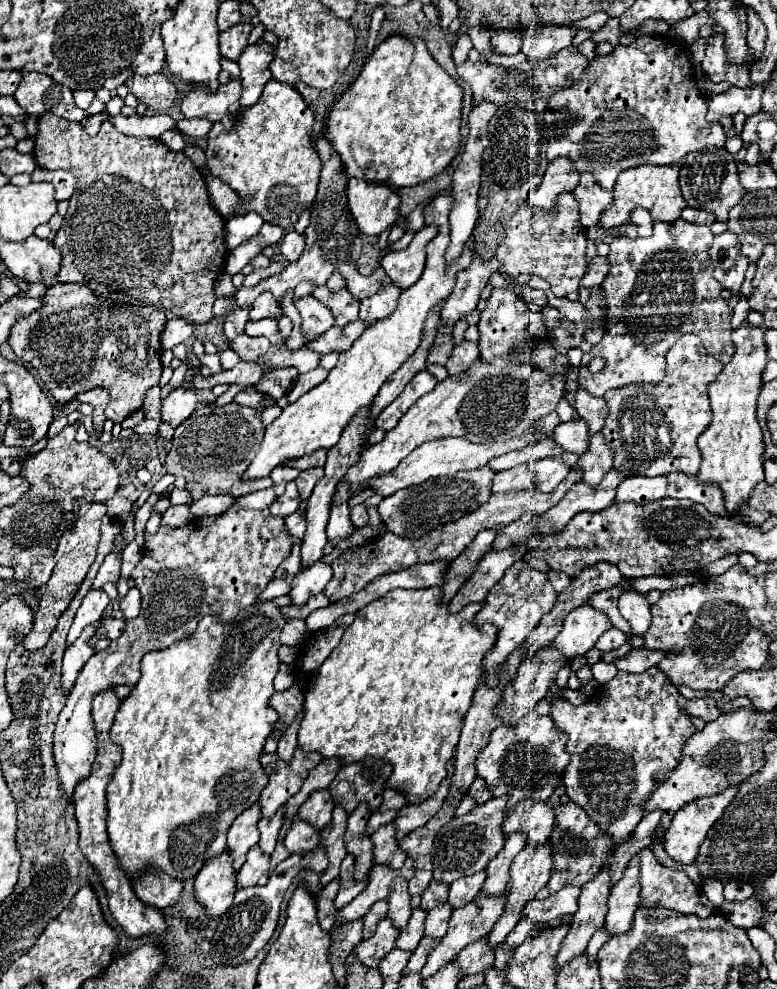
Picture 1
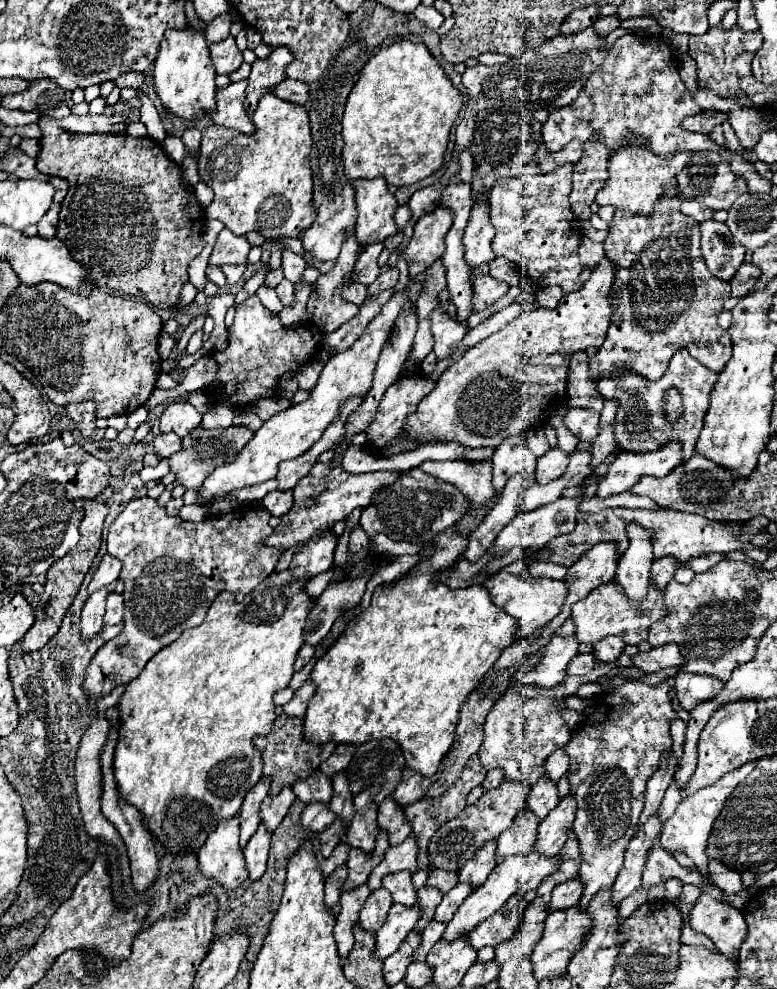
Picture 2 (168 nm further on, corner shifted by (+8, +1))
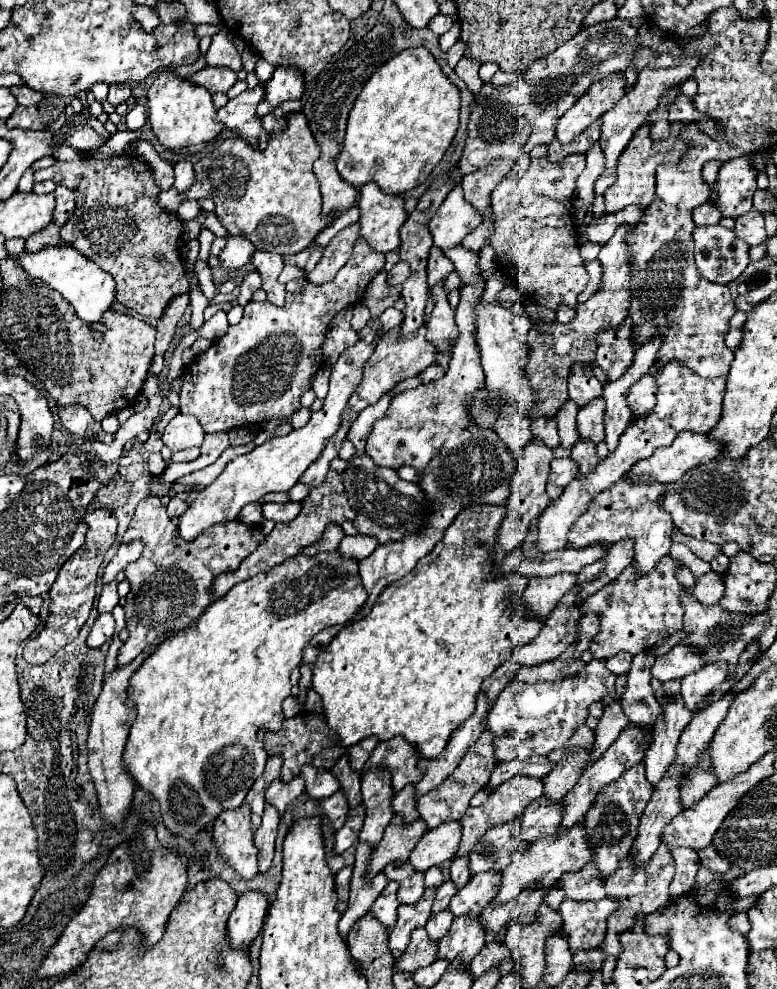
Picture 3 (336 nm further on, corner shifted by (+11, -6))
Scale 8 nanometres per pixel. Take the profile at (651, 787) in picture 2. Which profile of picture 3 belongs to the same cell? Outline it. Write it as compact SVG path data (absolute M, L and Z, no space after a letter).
M672 679L662 683L658 691L654 691L656 701L662 705L662 715L654 723L654 743L646 751L646 777L652 785L656 785L670 763L676 759L676 745L680 733L692 719L692 711L684 707L684 699L680 695L680 679Z

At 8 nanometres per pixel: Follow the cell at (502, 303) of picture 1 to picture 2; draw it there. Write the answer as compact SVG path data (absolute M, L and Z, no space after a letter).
M477 274L473 278L473 312L483 312L487 308L491 308L499 298L503 298L509 290L508 284L503 284L495 278L491 278L489 274Z

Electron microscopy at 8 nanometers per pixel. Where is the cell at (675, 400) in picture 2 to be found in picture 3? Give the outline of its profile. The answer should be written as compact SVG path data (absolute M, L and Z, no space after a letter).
M672 361L666 367L662 367L660 371L656 371L654 377L658 383L656 407L642 417L634 417L630 421L630 425L626 427L624 435L620 435L620 445L614 451L610 451L606 459L600 459L598 465L588 475L578 477L572 483L568 483L564 493L556 501L552 501L544 509L544 513L538 517L538 549L540 551L548 553L548 551L564 549L568 545L570 527L586 511L588 503L600 491L604 491L612 483L616 483L616 479L622 479L622 475L626 475L634 463L648 459L658 447L670 445L676 439L676 435L684 429L694 431L694 433L708 433L716 427L716 423L722 415L726 377L718 377L714 381L702 379L688 367L684 367L680 363L672 363Z

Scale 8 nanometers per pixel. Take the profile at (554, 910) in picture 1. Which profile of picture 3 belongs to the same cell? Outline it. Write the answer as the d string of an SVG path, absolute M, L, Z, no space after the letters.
M592 861L586 863L580 871L564 875L560 885L566 897L574 901L600 901L606 897L604 881L600 879L600 871Z

